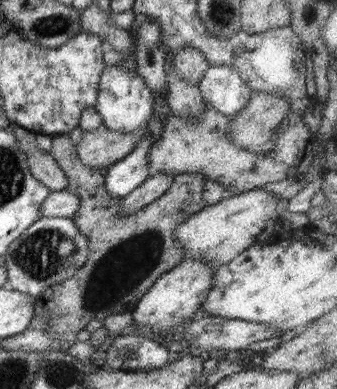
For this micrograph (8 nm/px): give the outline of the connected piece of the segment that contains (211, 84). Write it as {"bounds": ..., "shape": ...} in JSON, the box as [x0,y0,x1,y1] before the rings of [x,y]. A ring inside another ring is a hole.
{"bounds":[199,66,251,118],"shape":[[[209,66],[201,78],[199,91],[204,102],[215,111],[231,118],[249,101],[251,90],[237,70],[229,66]]]}

